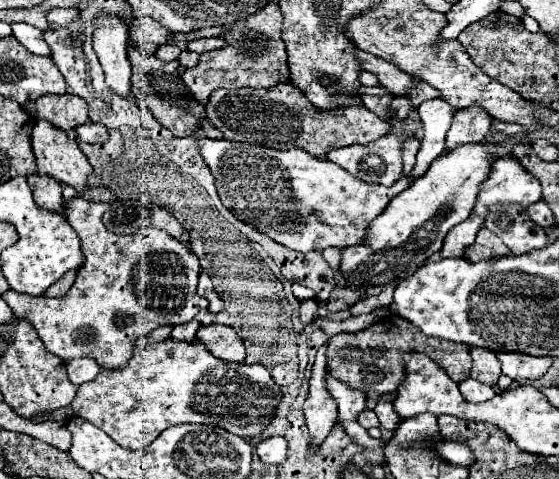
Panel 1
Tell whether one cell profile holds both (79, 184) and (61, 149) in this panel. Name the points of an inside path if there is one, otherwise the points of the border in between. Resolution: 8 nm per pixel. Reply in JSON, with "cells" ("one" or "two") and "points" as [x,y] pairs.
{"cells":"one","points":[[70,166]]}

